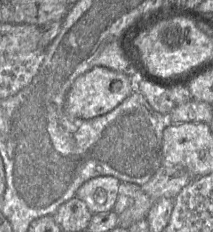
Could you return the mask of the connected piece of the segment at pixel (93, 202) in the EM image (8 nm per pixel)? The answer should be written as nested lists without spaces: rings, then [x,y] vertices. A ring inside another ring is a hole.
[[[99,176],[85,182],[76,196],[94,214],[112,211],[119,194],[121,181],[113,176]]]

